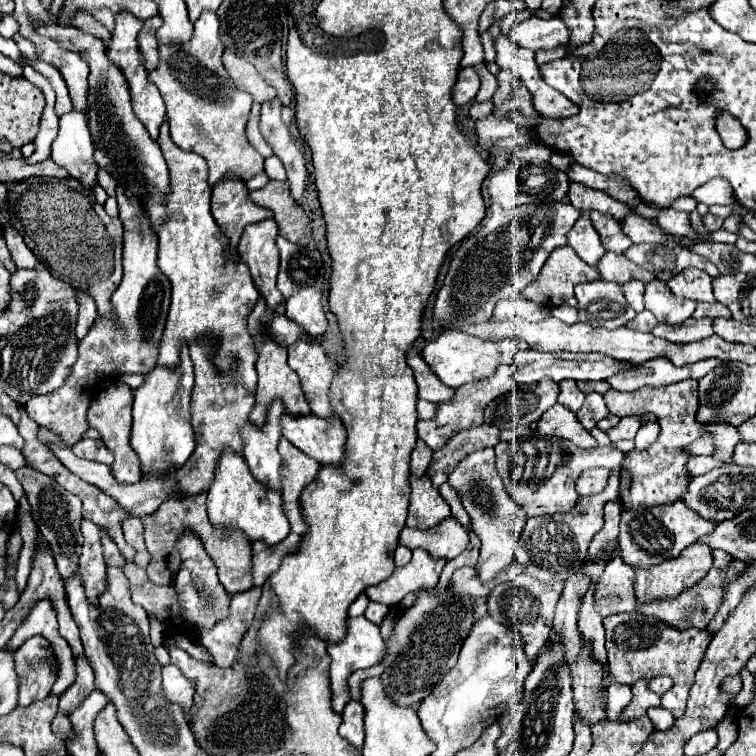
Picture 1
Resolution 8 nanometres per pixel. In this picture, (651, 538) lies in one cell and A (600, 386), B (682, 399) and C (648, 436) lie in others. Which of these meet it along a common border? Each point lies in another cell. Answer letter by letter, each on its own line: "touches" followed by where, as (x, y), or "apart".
A: apart
B: touches (651, 507)
C: apart

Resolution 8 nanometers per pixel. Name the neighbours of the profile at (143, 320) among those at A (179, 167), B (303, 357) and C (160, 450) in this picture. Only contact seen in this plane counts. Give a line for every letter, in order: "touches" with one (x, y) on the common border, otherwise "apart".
A: touches (162, 333)
B: apart
C: touches (150, 371)

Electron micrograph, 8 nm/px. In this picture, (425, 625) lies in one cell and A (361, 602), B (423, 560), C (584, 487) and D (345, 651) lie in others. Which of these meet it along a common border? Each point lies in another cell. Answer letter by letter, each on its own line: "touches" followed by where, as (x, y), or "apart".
A: apart
B: touches (427, 588)
C: apart
D: touches (384, 651)

